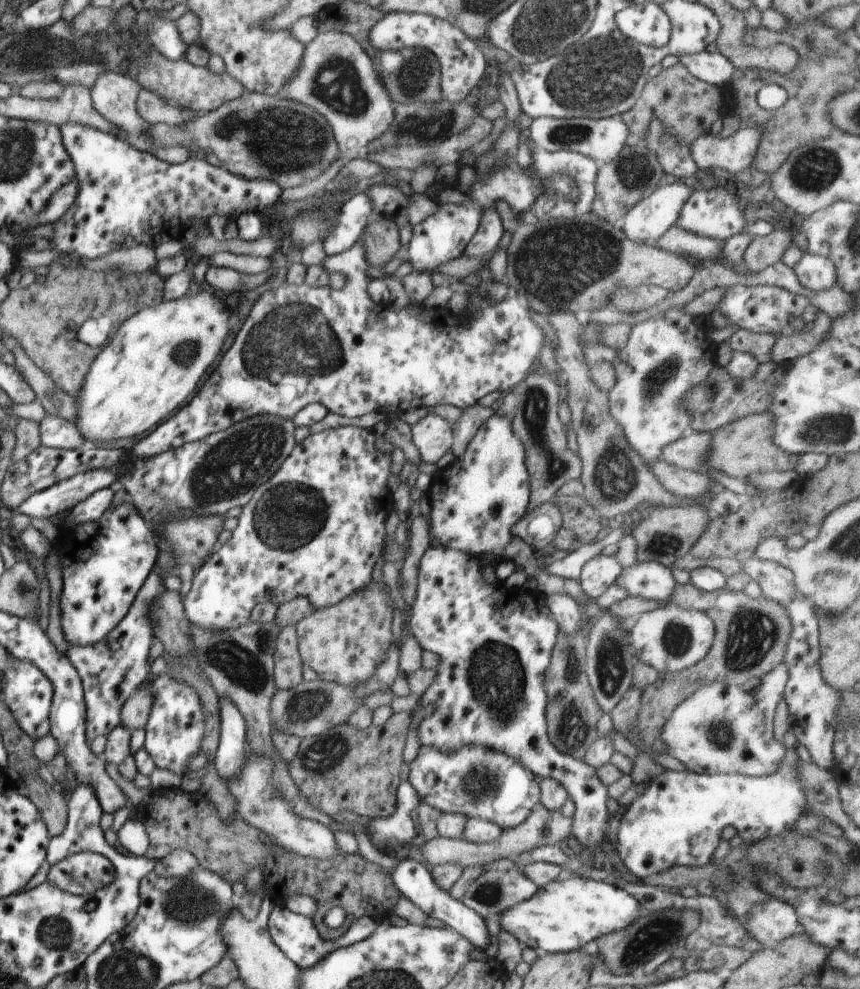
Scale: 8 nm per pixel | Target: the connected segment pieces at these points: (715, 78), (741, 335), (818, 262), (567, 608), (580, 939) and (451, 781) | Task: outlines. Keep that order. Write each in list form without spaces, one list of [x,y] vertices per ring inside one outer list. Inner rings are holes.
[[[705,50],[701,53],[683,56],[680,62],[692,76],[708,84],[716,85],[718,88],[731,83],[736,69],[730,59],[724,57],[720,52],[711,54]]]
[[[740,329],[729,339],[732,350],[755,356],[759,364],[770,362],[772,349],[777,337],[770,333],[755,333]]]
[[[805,253],[793,269],[797,280],[808,290],[828,290],[837,284],[835,264],[825,256]]]
[[[570,594],[546,595],[545,603],[565,635],[573,635],[580,624],[585,623],[584,617],[580,615],[579,604]]]
[[[565,876],[556,879],[554,882],[548,884],[548,886],[546,887],[539,887],[539,889],[536,891],[536,894],[528,898],[528,900],[524,900],[524,902],[519,902],[514,906],[511,906],[510,908],[503,910],[501,912],[499,920],[496,921],[500,923],[501,930],[509,932],[512,936],[514,936],[516,940],[519,940],[520,944],[532,948],[532,950],[536,951],[537,956],[540,957],[542,955],[545,955],[546,953],[565,953],[582,948],[582,946],[584,946],[586,942],[590,942],[590,940],[594,940],[594,938],[600,938],[605,934],[614,931],[619,931],[620,929],[625,929],[626,927],[629,927],[629,924],[632,924],[639,917],[638,907],[639,902],[637,898],[634,898],[628,891],[625,891],[624,889],[621,889],[611,884],[609,880],[605,880],[603,882],[596,881],[594,879],[585,879],[575,876]]]
[[[478,743],[467,744],[458,750],[446,752],[435,746],[420,745],[418,754],[409,764],[410,773],[405,780],[417,790],[419,799],[441,813],[458,813],[466,818],[484,819],[502,830],[522,824],[541,802],[538,777],[522,763],[506,753],[486,748]]]

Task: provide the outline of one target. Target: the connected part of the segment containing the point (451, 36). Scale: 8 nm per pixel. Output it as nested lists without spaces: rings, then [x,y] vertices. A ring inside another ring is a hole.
[[[389,11],[370,29],[368,36],[370,44],[381,51],[420,47],[433,52],[441,68],[441,95],[451,103],[472,97],[490,65],[476,43],[456,25],[426,13]]]

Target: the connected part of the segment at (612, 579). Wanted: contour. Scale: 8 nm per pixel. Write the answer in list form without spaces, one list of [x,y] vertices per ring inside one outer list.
[[[596,555],[593,559],[590,559],[584,566],[580,576],[580,585],[583,591],[591,596],[593,600],[596,600],[598,596],[602,596],[606,589],[612,584],[615,584],[623,568],[621,564],[617,561],[616,557]]]

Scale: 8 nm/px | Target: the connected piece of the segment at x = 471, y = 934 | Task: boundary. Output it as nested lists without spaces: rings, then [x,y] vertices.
[[[402,859],[402,862],[390,874],[392,882],[402,895],[409,898],[422,912],[433,919],[442,921],[446,926],[452,927],[460,936],[470,941],[475,948],[484,951],[490,944],[490,932],[486,927],[485,920],[471,908],[468,908],[462,901],[450,897],[449,891],[442,890],[437,886],[431,875],[430,866],[424,866],[416,860]]]

